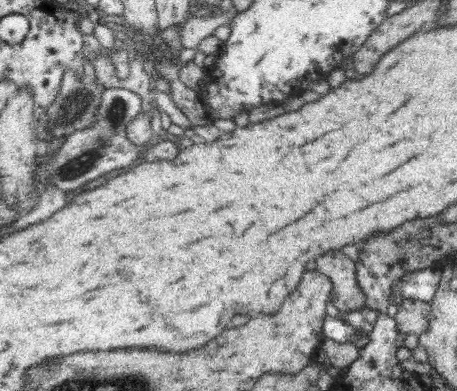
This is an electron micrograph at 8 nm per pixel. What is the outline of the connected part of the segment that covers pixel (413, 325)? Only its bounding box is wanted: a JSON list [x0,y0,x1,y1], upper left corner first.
[396,298,431,334]

